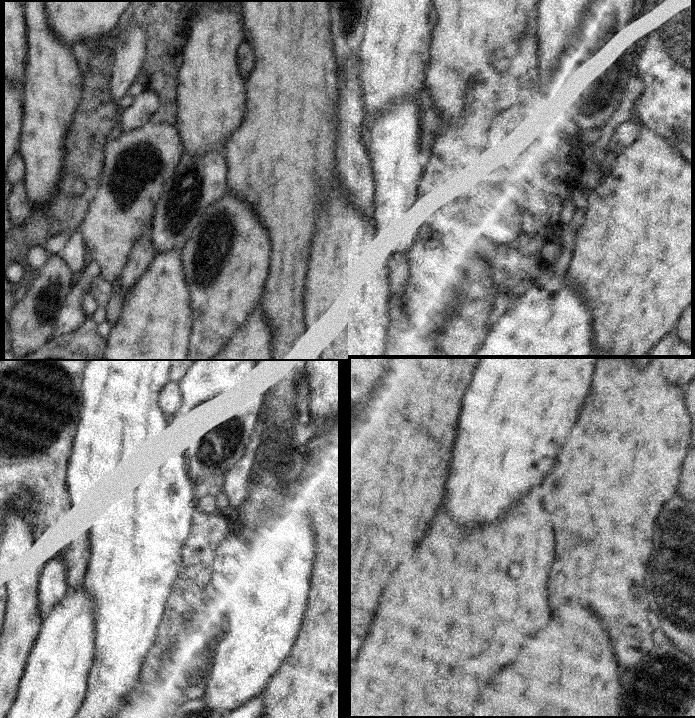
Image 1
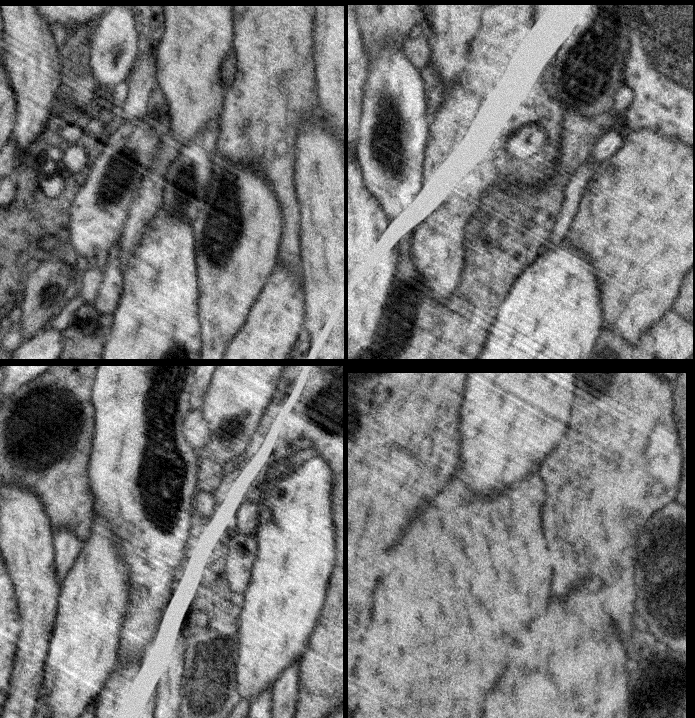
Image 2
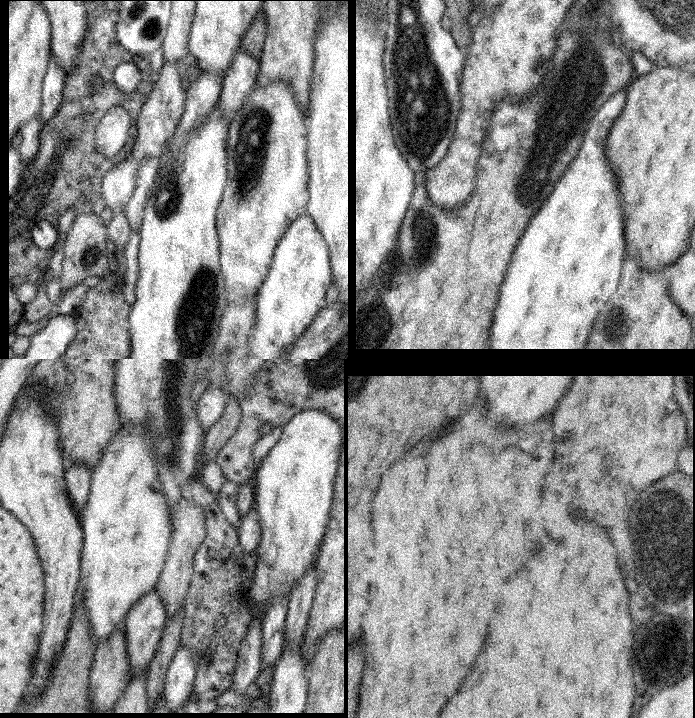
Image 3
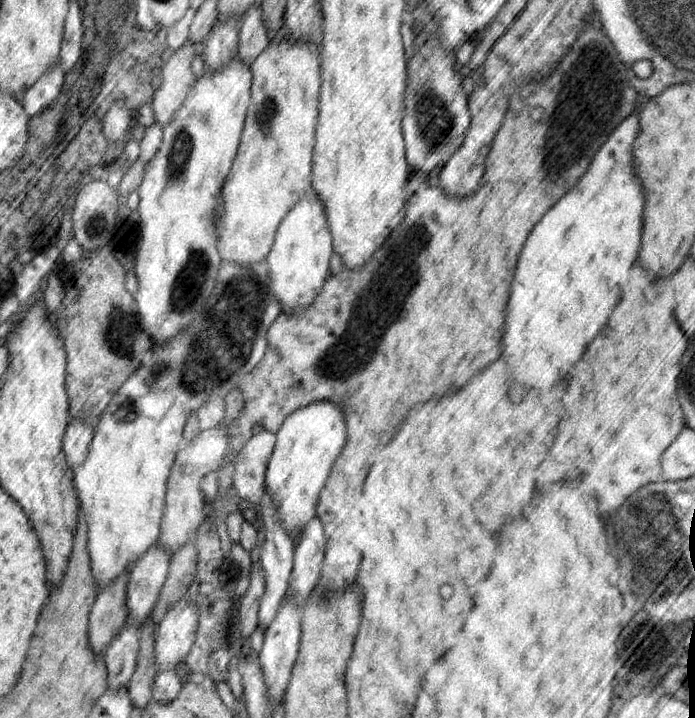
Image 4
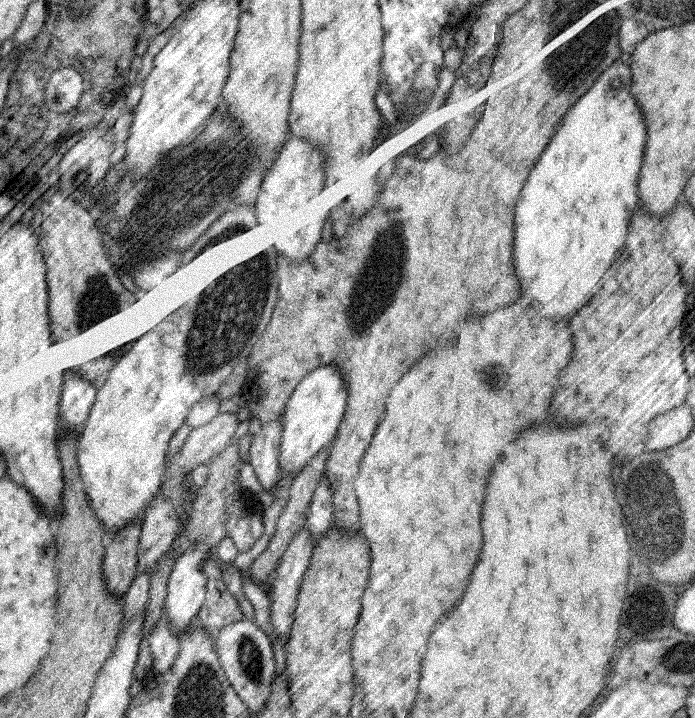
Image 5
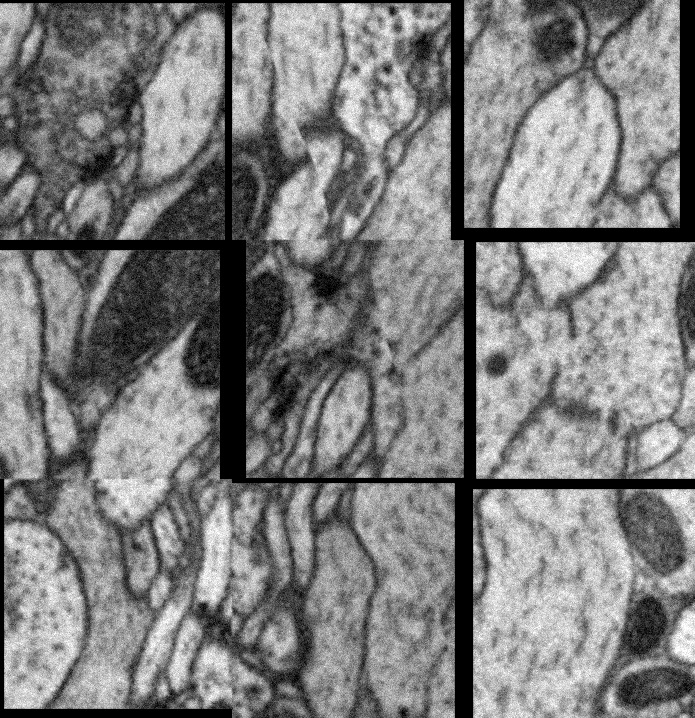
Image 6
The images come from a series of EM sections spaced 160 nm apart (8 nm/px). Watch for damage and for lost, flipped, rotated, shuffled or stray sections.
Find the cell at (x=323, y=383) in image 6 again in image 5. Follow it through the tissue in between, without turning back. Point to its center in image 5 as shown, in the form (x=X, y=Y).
(x=264, y=457)

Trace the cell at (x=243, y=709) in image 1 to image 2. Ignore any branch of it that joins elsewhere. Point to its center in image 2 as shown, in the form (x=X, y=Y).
(x=284, y=694)

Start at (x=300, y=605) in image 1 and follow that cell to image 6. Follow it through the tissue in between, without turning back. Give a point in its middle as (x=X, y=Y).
(x=347, y=409)

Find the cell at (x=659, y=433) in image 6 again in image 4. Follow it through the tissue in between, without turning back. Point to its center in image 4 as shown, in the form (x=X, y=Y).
(x=687, y=456)

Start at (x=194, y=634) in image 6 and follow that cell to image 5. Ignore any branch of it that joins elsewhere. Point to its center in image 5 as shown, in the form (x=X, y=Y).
(x=165, y=647)

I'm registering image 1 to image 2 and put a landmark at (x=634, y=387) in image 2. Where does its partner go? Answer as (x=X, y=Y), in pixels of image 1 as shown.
(x=650, y=376)

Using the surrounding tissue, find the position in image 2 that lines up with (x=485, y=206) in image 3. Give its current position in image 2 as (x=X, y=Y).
(x=474, y=247)

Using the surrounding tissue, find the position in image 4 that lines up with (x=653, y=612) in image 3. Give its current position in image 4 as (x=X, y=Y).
(x=642, y=621)

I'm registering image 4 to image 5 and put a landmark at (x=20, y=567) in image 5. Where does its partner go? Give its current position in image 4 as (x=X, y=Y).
(x=22, y=569)

